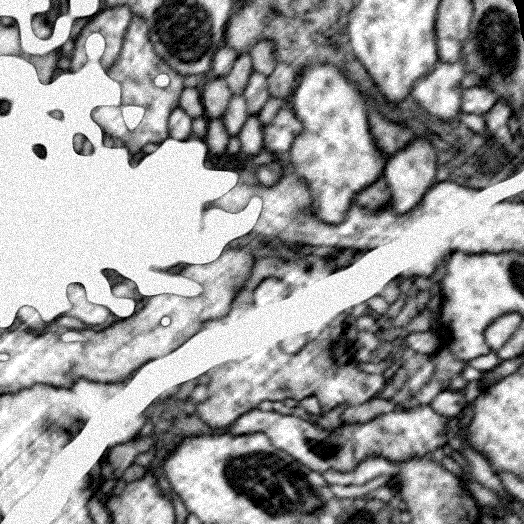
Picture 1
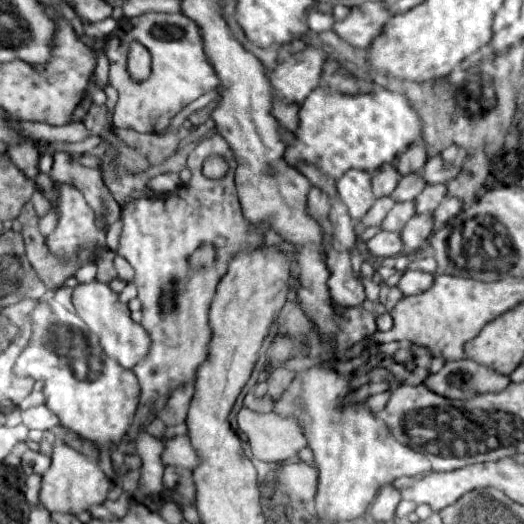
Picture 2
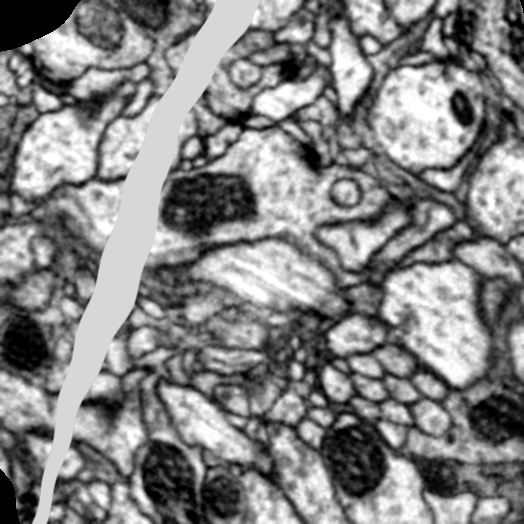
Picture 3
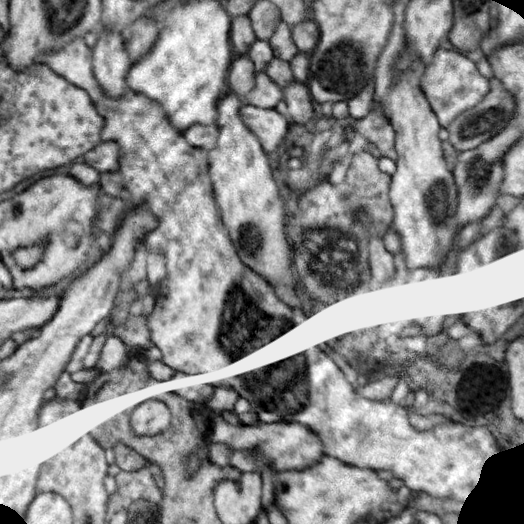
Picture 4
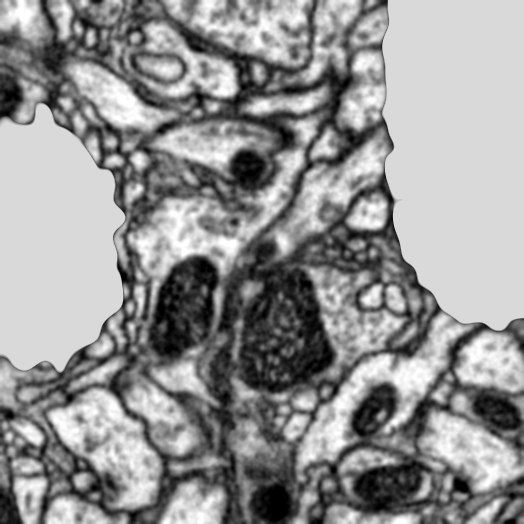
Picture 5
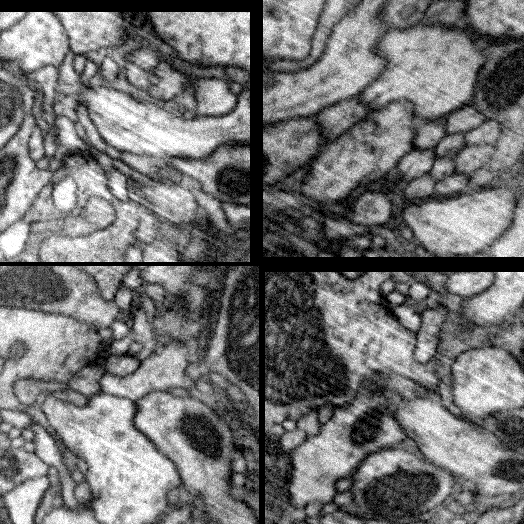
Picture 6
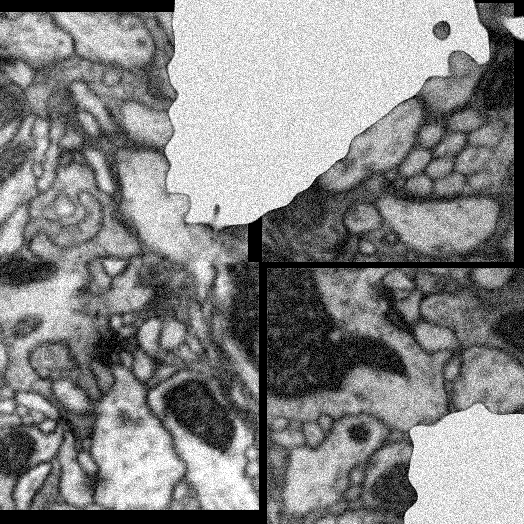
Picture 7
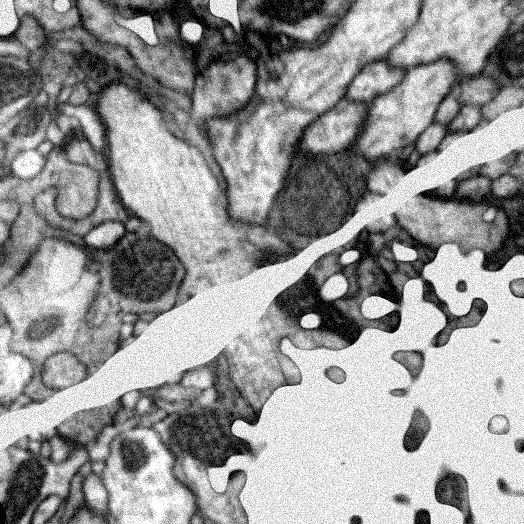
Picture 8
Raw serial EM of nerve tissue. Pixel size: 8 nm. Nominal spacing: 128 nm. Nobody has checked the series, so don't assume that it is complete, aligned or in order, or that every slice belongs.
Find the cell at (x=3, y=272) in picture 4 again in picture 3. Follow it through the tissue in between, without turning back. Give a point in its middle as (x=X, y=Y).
(x=417, y=59)

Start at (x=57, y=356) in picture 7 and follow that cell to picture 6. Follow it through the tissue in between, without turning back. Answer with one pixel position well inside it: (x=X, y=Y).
(x=30, y=389)

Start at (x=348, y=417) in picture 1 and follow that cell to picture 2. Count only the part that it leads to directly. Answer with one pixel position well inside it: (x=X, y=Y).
(x=66, y=170)

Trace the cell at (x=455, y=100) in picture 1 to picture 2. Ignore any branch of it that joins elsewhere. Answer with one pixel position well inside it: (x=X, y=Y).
(x=363, y=25)

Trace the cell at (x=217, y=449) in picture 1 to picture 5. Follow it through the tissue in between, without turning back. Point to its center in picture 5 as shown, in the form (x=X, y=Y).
(x=96, y=427)

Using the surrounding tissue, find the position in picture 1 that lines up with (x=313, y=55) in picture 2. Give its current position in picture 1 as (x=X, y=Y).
(x=428, y=130)

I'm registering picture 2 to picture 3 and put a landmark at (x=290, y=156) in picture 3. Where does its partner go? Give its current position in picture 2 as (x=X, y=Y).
(x=161, y=212)

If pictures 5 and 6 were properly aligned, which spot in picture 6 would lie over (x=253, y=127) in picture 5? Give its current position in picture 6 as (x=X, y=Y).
(x=240, y=139)

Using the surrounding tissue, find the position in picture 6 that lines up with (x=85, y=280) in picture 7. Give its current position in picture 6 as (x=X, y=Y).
(x=85, y=297)

